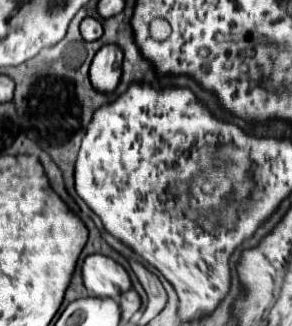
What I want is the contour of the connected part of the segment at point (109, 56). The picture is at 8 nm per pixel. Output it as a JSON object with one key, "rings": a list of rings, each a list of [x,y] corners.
{"rings":[[[118,44],[102,46],[90,66],[90,80],[100,92],[112,92],[122,74],[122,50]]]}

